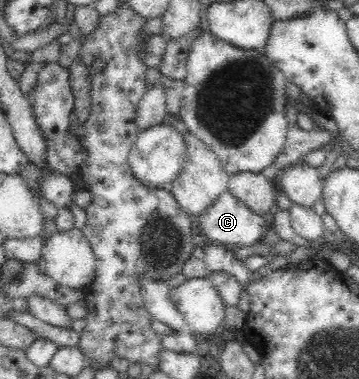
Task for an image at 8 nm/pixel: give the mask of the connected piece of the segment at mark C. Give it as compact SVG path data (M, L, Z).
M228 190L199 218L200 227L212 243L227 247L232 244L244 248L252 246L271 226L261 214L234 198Z

